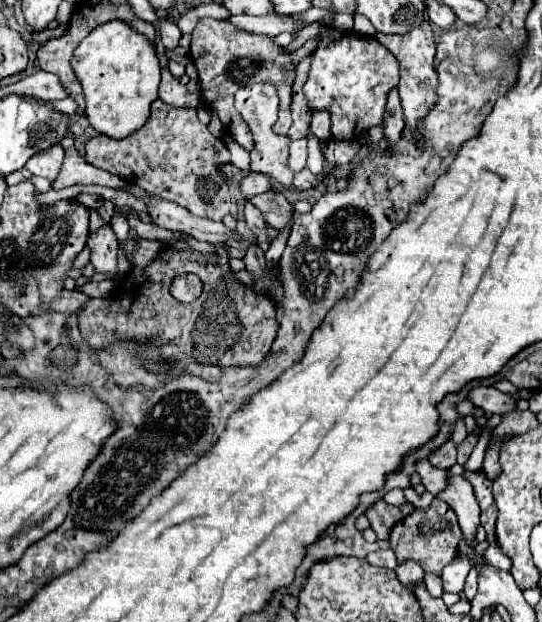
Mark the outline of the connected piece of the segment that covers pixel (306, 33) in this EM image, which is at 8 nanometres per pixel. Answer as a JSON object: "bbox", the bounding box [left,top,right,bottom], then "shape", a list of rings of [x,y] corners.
{"bbox":[282,21,323,53],"shape":[[[316,21],[306,27],[304,27],[298,34],[297,39],[293,40],[289,45],[282,47],[286,53],[290,53],[294,50],[302,47],[308,40],[313,39],[319,32],[319,28],[323,23]]]}

